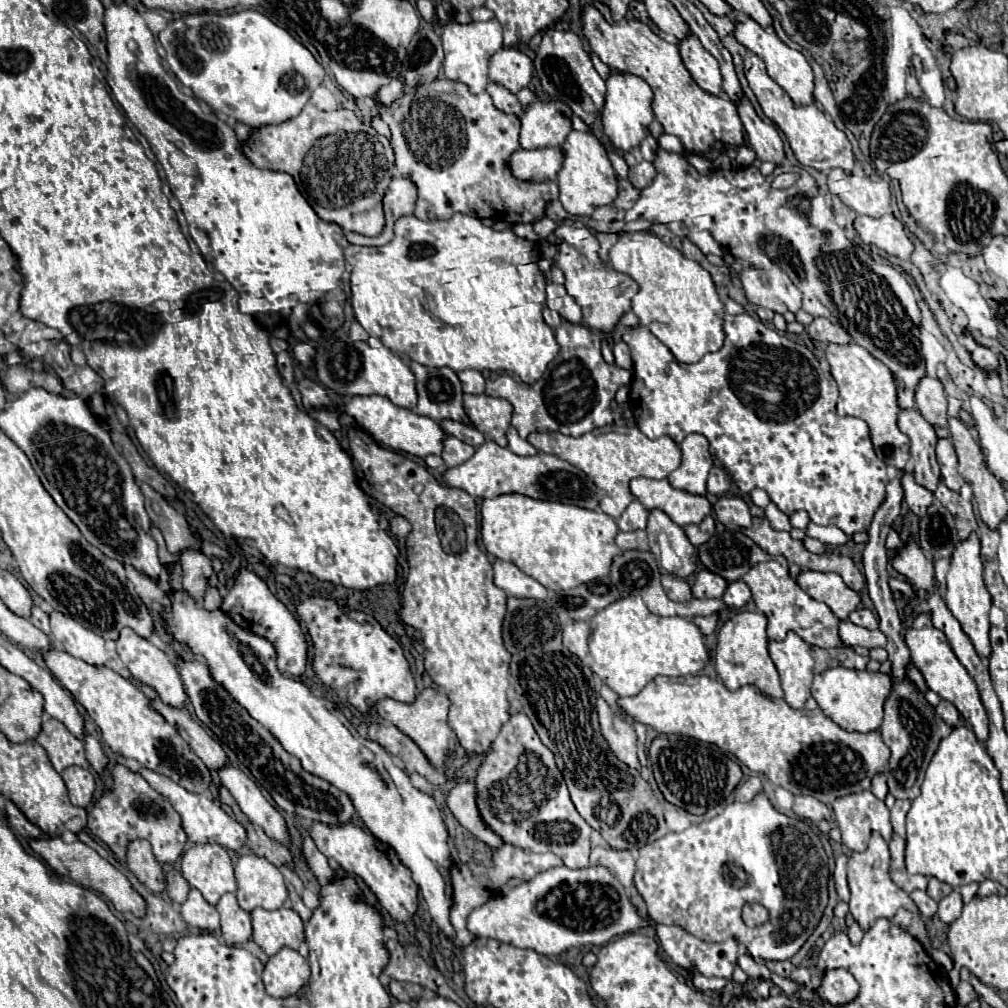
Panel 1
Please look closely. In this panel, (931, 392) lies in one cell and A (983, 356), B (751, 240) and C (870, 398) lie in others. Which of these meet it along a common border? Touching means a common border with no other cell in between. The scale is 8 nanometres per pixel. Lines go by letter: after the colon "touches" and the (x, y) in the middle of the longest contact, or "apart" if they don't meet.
A: apart
B: touches (915, 389)
C: apart

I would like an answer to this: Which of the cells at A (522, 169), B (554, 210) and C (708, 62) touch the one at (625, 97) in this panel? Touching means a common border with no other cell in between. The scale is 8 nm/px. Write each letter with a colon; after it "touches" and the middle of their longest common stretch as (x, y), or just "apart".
A: apart
B: apart
C: apart

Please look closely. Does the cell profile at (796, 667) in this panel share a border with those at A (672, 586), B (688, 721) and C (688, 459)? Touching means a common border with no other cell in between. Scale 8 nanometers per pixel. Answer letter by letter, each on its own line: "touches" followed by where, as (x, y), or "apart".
A: apart
B: touches (791, 706)
C: apart

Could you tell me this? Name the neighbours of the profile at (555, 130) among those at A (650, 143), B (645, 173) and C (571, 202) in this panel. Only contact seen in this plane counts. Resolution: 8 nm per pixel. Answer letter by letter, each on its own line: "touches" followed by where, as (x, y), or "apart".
A: apart
B: apart
C: touches (566, 138)

